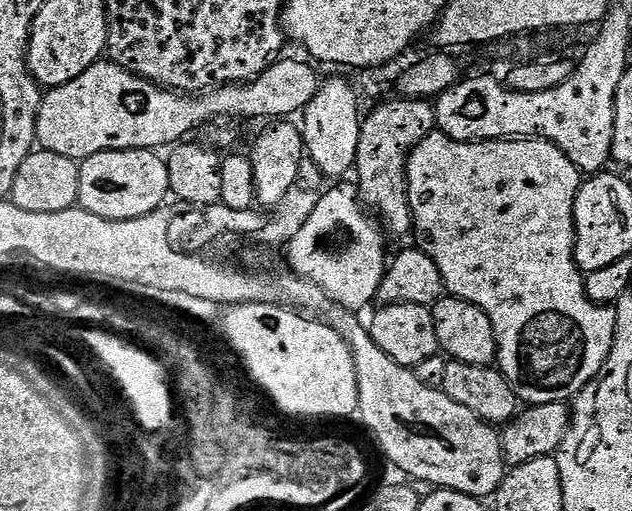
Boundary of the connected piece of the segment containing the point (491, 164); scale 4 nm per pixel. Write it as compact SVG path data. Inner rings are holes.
M434 132L421 140L408 156L408 195L415 229L417 231L420 229L424 233L425 242L422 242L422 249L430 255L434 264L438 264L438 272L442 272L444 289L451 297L473 302L486 312L486 316L490 316L490 322L496 333L498 369L515 385L517 399L528 406L575 399L580 390L586 388L586 384L590 384L598 376L614 344L616 311L611 305L600 305L588 298L584 287L585 275L576 266L574 200L576 193L580 191L581 181L582 171L568 159L566 152L544 138L459 142L449 134Z

